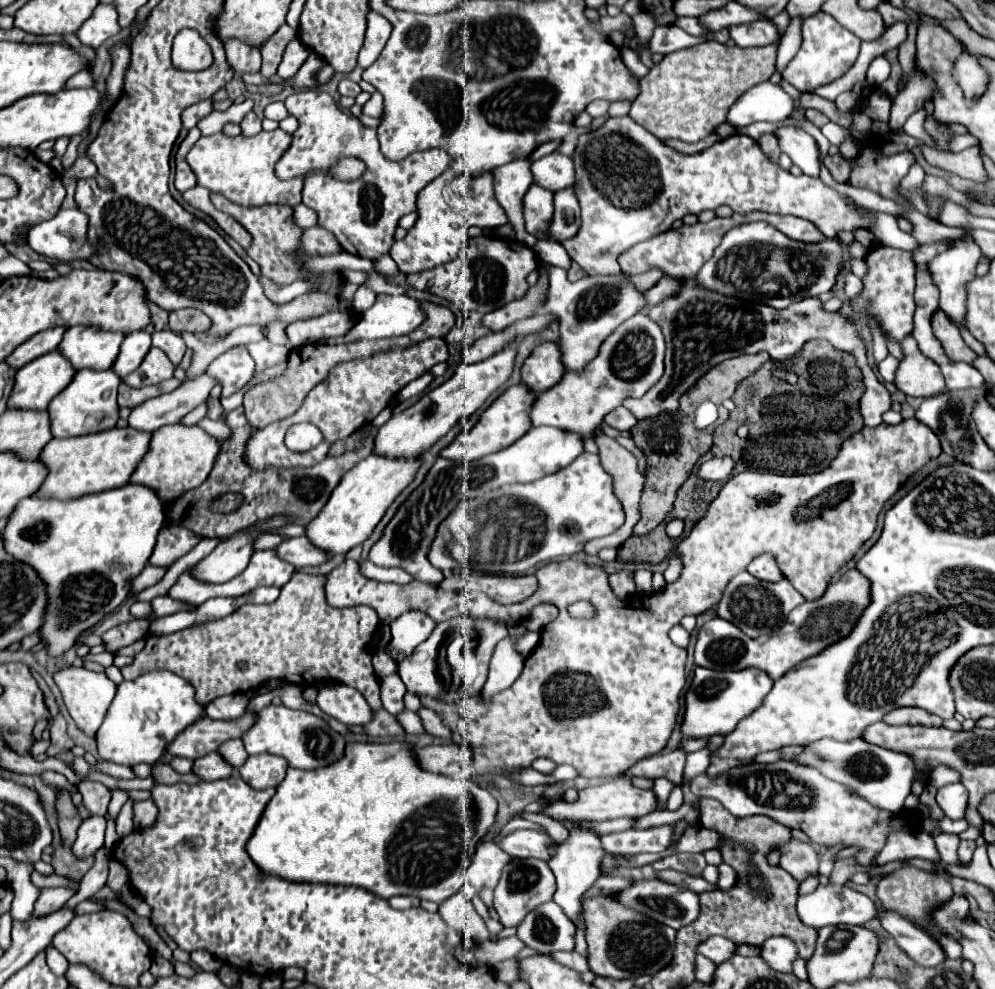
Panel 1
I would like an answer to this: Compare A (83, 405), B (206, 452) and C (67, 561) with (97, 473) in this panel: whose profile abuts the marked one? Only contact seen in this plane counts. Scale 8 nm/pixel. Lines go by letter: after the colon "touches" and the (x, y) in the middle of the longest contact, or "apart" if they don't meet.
A: touches (84, 434)
B: touches (142, 459)
C: touches (81, 495)

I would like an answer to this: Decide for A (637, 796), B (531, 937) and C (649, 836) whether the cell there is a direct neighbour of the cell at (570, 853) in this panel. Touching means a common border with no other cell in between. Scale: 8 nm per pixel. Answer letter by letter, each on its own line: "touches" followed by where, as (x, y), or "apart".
A: touches (575, 818)
B: touches (564, 913)
C: touches (602, 844)

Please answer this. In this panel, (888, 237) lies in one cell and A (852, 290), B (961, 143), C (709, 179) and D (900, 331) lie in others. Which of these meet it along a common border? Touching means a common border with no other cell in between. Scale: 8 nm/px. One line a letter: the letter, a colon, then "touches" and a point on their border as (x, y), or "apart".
A: apart
B: apart
C: touches (873, 221)
D: touches (896, 247)

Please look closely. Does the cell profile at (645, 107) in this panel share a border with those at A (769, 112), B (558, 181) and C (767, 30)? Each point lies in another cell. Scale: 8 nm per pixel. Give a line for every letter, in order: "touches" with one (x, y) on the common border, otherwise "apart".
A: touches (742, 96)
B: apart
C: touches (755, 46)

